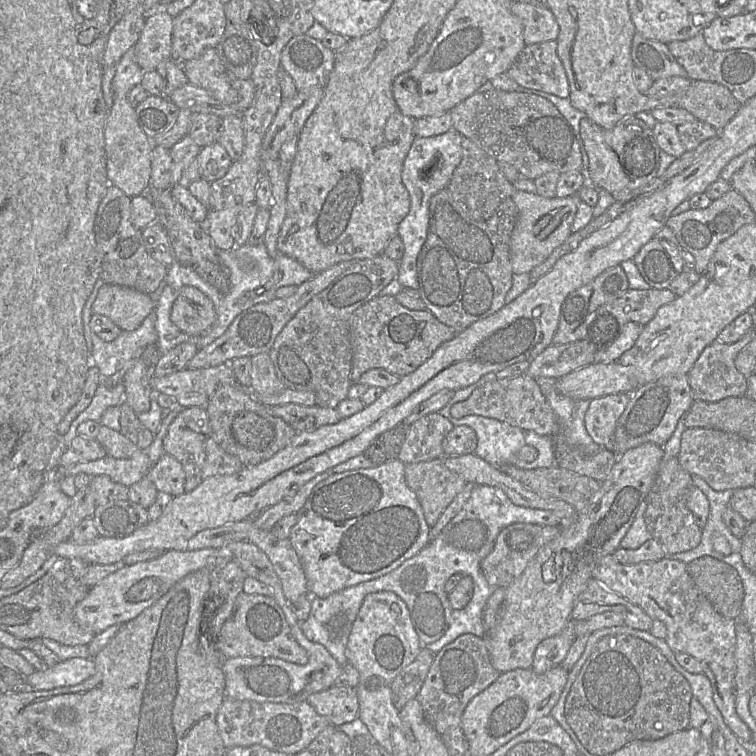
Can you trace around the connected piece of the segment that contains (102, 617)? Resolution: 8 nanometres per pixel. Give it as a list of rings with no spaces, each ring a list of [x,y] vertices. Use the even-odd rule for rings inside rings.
[[[225,548],[169,550],[156,559],[124,566],[90,588],[86,597],[76,605],[74,619],[80,627],[94,634],[113,625],[125,624],[153,605],[189,573],[204,567],[222,568],[231,559]]]

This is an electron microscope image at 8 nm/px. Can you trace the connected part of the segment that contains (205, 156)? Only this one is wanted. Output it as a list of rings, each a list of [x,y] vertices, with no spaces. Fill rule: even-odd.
[[[218,142],[203,147],[196,159],[200,176],[209,183],[222,178],[232,163],[228,152]]]

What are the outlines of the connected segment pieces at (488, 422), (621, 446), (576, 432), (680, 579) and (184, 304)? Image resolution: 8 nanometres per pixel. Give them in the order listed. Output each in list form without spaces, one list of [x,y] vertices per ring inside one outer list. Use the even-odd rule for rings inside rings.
[[[472,384],[468,387],[454,391],[451,400],[438,412],[441,416],[447,418],[454,426],[467,426],[475,431],[477,436],[477,447],[474,451],[474,455],[502,471],[505,471],[508,466],[516,466],[520,469],[531,470],[549,468],[555,465],[555,445],[551,437],[541,436],[534,431],[523,431],[507,423],[482,416],[469,415],[463,418],[452,417],[451,408],[455,404],[467,400],[474,390],[475,384]],[[525,445],[532,446],[537,450],[538,454],[533,462],[526,463],[518,459],[518,452]]]
[[[688,374],[662,377],[635,388],[630,394],[630,400],[624,412],[616,423],[614,452],[620,455],[647,442],[663,446],[671,437],[679,419],[687,413],[693,401]]]
[[[539,377],[535,380],[556,414],[566,444],[590,455],[605,449],[592,440],[585,428],[584,416],[590,400],[572,399],[561,394],[556,388],[557,379]]]
[[[612,554],[597,563],[592,578],[608,590],[639,606],[651,619],[661,621],[667,629],[665,638],[674,652],[684,652],[697,659],[703,673],[711,683],[713,700],[726,725],[741,743],[750,742],[752,733],[735,710],[735,659],[736,621],[718,613],[705,595],[698,589],[687,572],[687,564],[666,556],[655,562],[621,564]]]
[[[183,286],[173,303],[171,320],[182,332],[198,336],[214,324],[216,311],[208,296],[195,287]]]

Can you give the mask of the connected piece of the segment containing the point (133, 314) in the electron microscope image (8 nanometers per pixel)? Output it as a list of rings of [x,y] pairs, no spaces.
[[[104,284],[92,305],[93,314],[108,317],[122,331],[137,329],[154,309],[149,294],[115,284]]]

